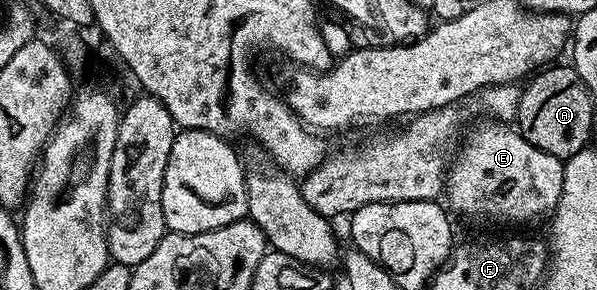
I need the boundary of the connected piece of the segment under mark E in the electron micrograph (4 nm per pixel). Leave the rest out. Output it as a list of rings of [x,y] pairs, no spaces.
[[[500,120],[484,121],[488,122],[482,123],[451,159],[446,175],[447,205],[468,218],[509,222],[512,226],[547,219],[562,196],[563,161],[534,148],[511,125]]]

